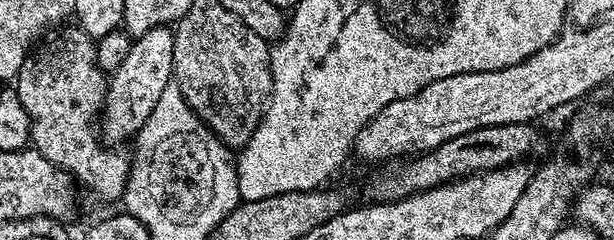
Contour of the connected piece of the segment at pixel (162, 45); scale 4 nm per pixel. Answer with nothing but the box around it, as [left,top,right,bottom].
[101,26,174,140]

